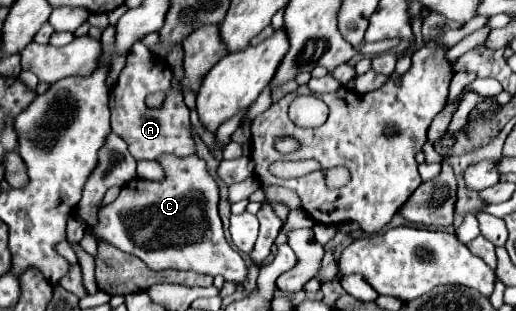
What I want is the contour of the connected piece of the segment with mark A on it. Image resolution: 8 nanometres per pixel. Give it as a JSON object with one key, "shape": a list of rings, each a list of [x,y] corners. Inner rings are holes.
{"shape":[[[137,42],[129,56],[127,64],[121,70],[115,86],[111,88],[109,108],[111,108],[111,130],[129,144],[129,152],[135,160],[157,160],[163,154],[189,156],[195,152],[193,140],[189,134],[189,108],[183,102],[179,88],[171,86],[173,74],[167,62],[157,60],[143,42]],[[155,92],[165,92],[165,100],[157,108],[149,108],[145,98]]]}

